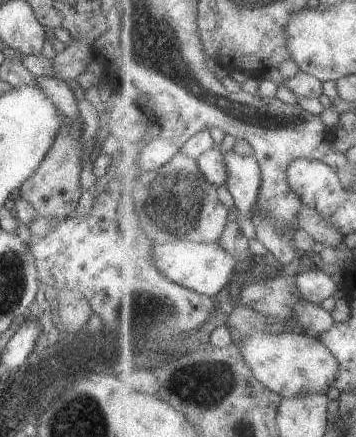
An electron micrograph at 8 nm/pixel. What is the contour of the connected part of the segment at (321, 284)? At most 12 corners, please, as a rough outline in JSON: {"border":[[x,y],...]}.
{"border":[[321,268],[299,274],[303,299],[321,304],[339,284]]}

